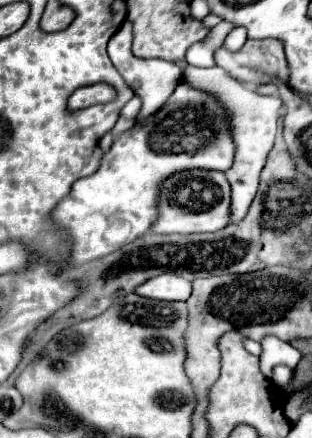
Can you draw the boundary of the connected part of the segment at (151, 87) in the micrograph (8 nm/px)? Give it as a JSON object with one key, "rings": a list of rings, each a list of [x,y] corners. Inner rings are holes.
{"rings":[[[125,20],[120,29],[112,36],[108,43],[108,55],[114,63],[114,67],[118,69],[118,73],[124,77],[124,81],[130,85],[130,89],[142,99],[142,109],[136,117],[136,121],[144,121],[150,115],[154,115],[156,111],[160,111],[160,107],[168,101],[168,97],[172,95],[172,91],[176,89],[176,85],[180,83],[180,67],[172,61],[164,61],[164,59],[140,59],[132,53],[133,25],[129,20]]]}

